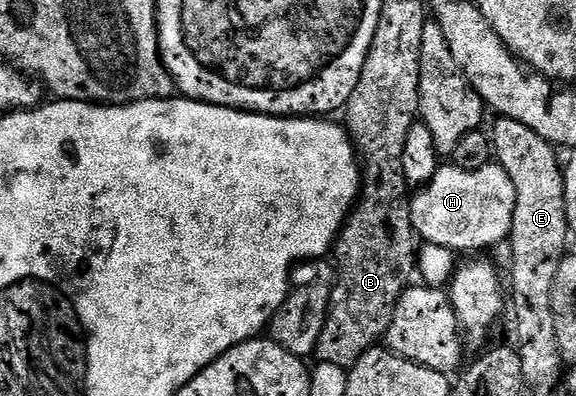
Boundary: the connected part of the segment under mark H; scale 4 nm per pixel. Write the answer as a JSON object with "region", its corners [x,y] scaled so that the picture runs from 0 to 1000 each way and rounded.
{"region":[[[783,414],[766,417],[747,457],[714,492],[715,573],[741,619],[766,621],[786,636],[840,631],[880,604],[889,586],[896,523],[892,460],[866,414],[828,429],[804,429]]]}

